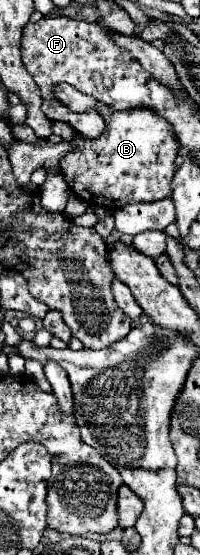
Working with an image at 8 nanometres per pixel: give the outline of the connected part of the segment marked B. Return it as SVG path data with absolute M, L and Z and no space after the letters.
M101 109L107 131L103 137L85 139L75 135L79 151L73 151L59 161L61 175L69 189L91 207L105 207L115 211L123 205L159 201L171 197L171 179L175 173L175 157L179 143L173 137L171 125L149 109L107 111Z

